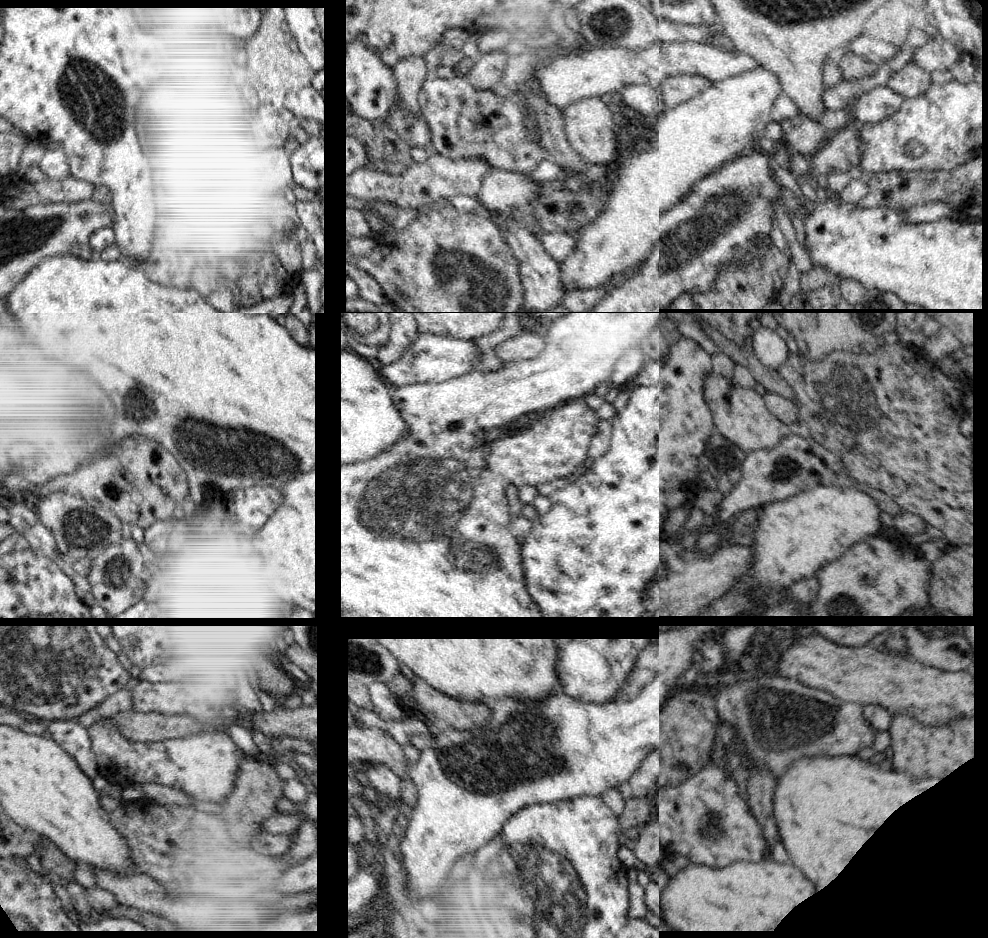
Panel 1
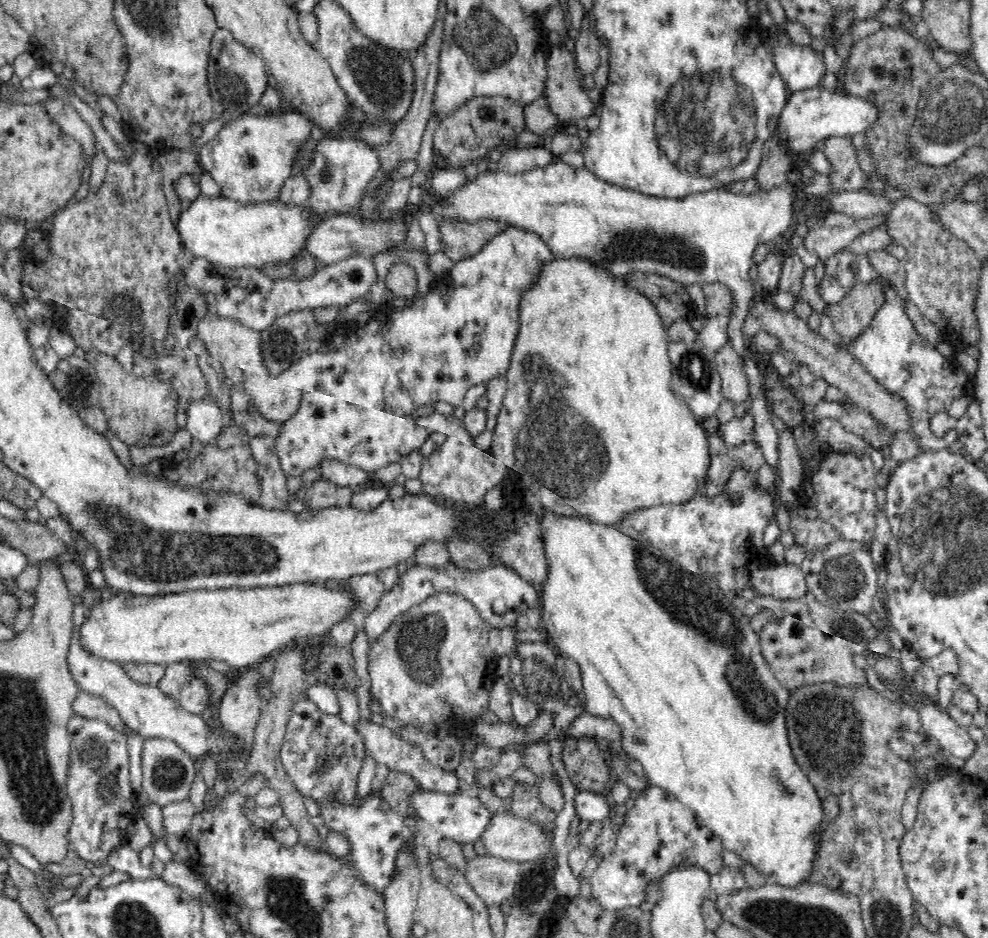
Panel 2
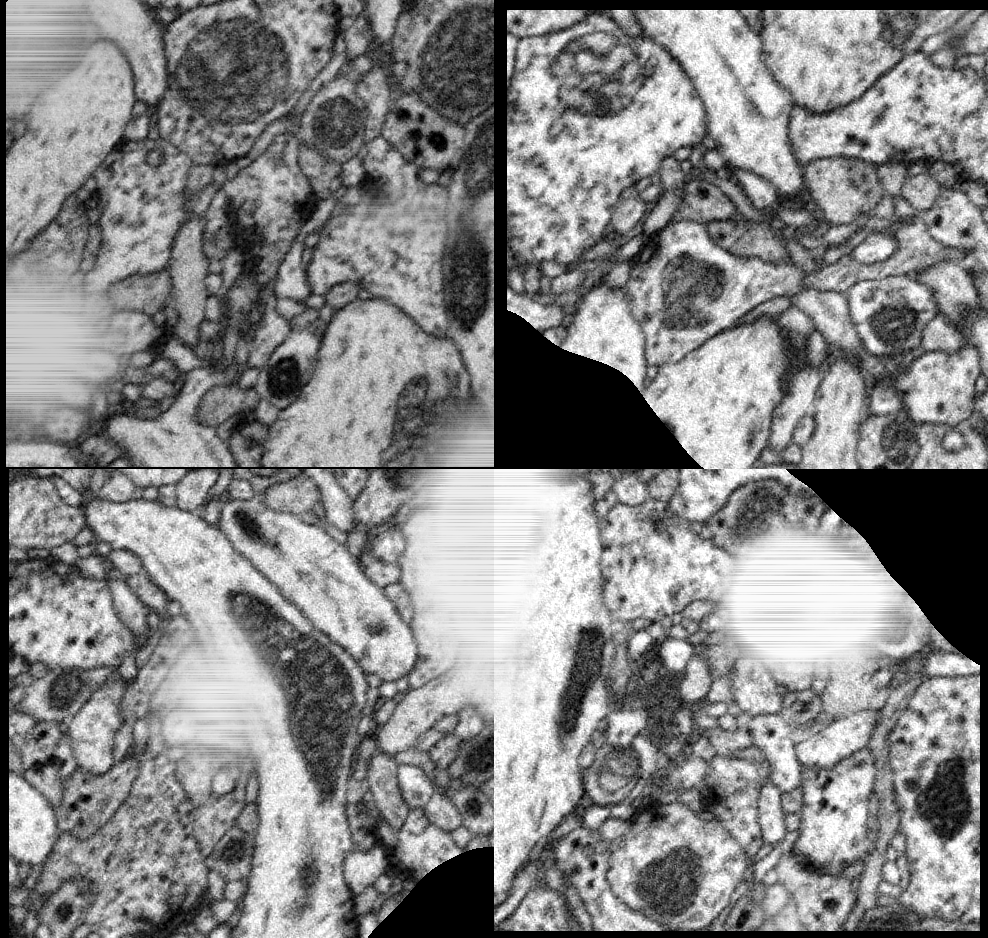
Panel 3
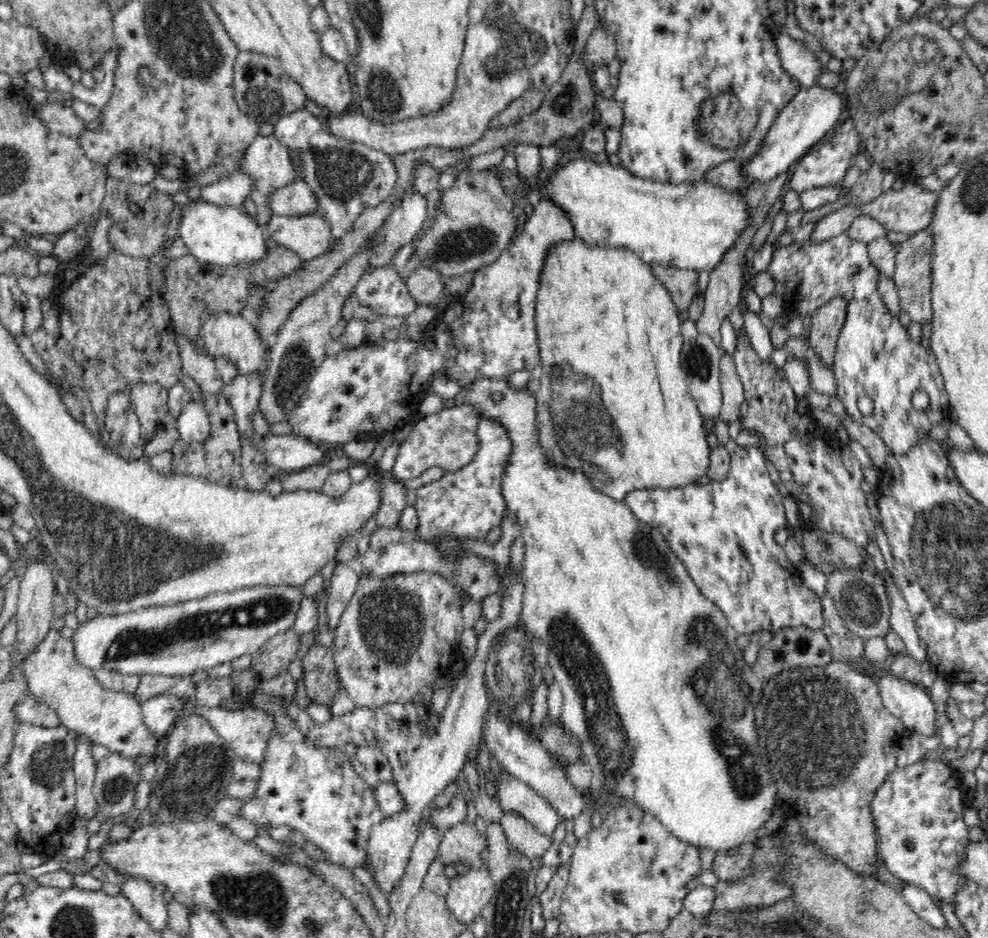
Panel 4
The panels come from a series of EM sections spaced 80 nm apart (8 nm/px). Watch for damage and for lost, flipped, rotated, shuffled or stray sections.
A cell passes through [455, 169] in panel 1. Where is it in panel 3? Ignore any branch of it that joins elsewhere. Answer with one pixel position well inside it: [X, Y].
[769, 816]

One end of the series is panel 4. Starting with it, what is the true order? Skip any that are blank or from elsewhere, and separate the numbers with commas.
4, 3, 2, 1

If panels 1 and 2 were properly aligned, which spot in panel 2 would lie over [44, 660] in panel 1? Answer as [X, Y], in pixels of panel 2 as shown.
[953, 539]

